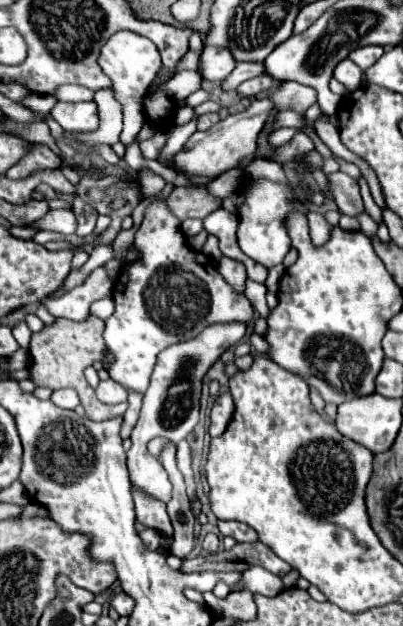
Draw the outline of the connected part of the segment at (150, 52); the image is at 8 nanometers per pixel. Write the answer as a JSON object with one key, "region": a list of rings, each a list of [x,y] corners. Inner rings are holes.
{"region":[[[118,31],[102,47],[98,63],[114,85],[114,97],[124,107],[124,129],[120,133],[120,141],[122,141],[122,145],[136,143],[136,137],[138,137],[138,133],[142,129],[142,123],[144,123],[144,117],[140,113],[142,111],[142,103],[140,103],[142,95],[146,93],[148,85],[156,77],[158,69],[162,67],[162,61],[158,57],[158,49],[154,47],[154,43],[150,39],[146,39],[142,35],[136,35],[136,33],[130,33],[130,31]]]}

